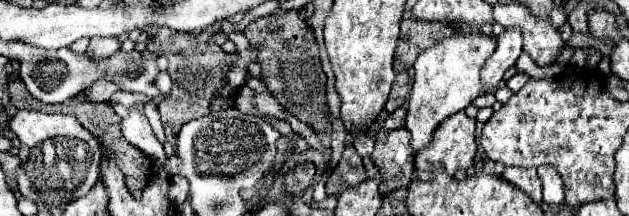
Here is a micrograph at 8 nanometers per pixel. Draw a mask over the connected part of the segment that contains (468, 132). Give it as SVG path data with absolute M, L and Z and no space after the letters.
M464 111L442 121L430 145L414 155L414 165L420 171L436 171L444 167L454 175L458 169L468 169L476 155L476 121Z

